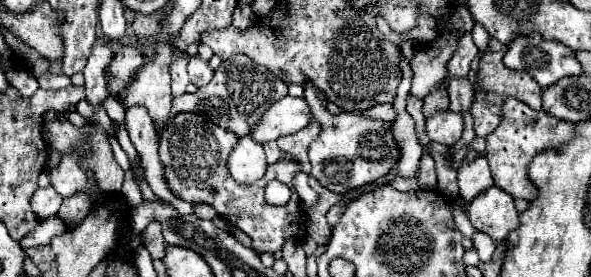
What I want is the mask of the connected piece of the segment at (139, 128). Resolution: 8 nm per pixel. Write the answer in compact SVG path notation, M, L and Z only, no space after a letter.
M134 105L126 111L126 129L128 129L128 135L130 135L134 147L140 155L142 169L146 171L146 181L148 181L150 189L160 199L174 205L180 214L193 213L193 207L190 203L172 195L172 191L168 189L168 183L164 179L164 167L162 167L160 157L158 157L158 135L156 135L156 129L152 125L152 119L150 119L146 107Z

